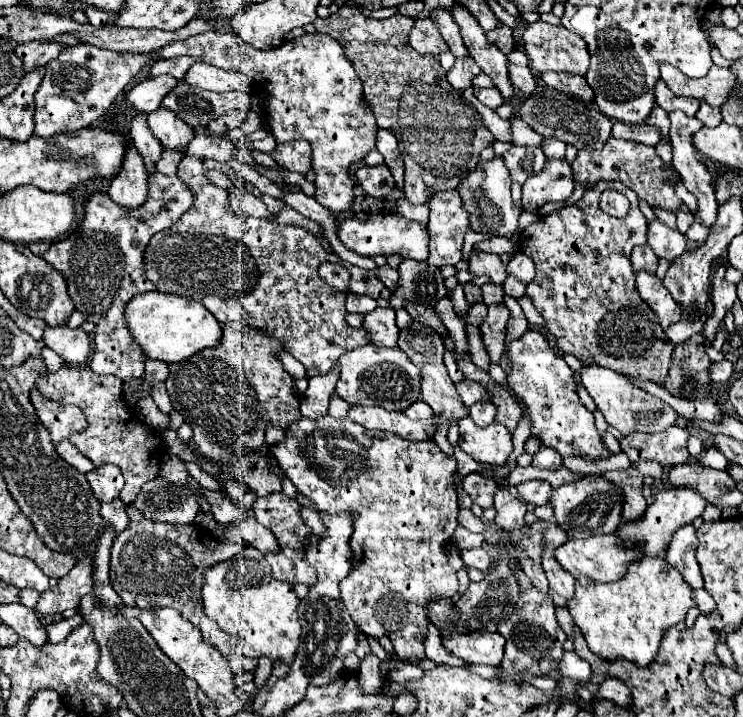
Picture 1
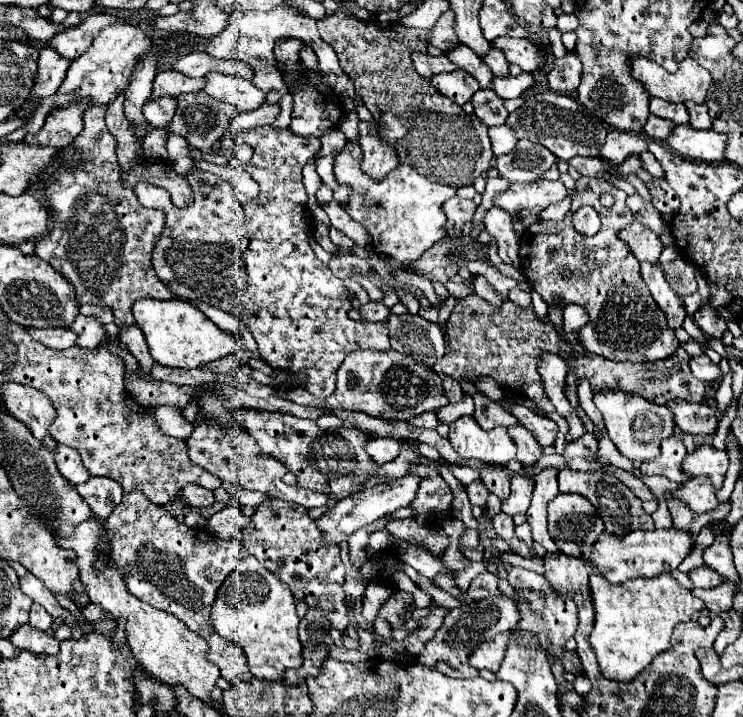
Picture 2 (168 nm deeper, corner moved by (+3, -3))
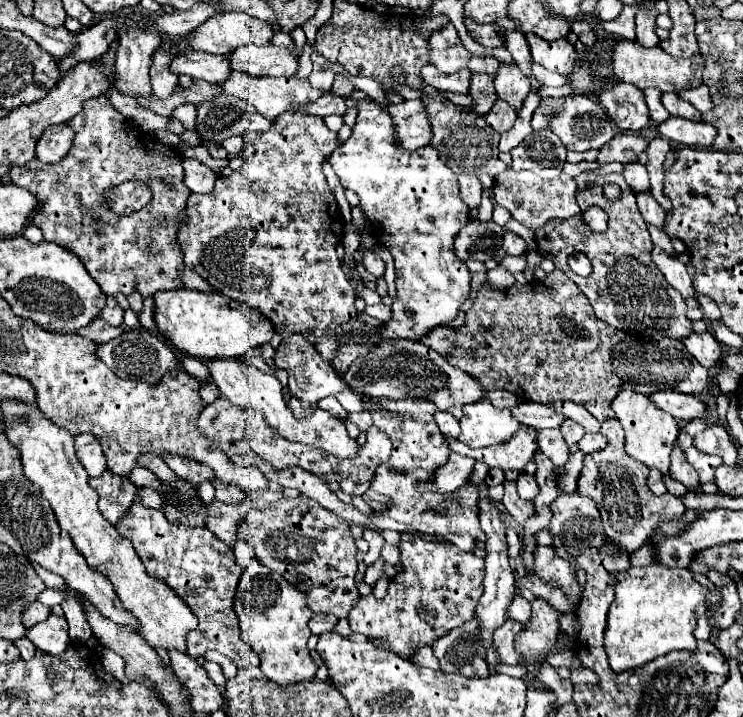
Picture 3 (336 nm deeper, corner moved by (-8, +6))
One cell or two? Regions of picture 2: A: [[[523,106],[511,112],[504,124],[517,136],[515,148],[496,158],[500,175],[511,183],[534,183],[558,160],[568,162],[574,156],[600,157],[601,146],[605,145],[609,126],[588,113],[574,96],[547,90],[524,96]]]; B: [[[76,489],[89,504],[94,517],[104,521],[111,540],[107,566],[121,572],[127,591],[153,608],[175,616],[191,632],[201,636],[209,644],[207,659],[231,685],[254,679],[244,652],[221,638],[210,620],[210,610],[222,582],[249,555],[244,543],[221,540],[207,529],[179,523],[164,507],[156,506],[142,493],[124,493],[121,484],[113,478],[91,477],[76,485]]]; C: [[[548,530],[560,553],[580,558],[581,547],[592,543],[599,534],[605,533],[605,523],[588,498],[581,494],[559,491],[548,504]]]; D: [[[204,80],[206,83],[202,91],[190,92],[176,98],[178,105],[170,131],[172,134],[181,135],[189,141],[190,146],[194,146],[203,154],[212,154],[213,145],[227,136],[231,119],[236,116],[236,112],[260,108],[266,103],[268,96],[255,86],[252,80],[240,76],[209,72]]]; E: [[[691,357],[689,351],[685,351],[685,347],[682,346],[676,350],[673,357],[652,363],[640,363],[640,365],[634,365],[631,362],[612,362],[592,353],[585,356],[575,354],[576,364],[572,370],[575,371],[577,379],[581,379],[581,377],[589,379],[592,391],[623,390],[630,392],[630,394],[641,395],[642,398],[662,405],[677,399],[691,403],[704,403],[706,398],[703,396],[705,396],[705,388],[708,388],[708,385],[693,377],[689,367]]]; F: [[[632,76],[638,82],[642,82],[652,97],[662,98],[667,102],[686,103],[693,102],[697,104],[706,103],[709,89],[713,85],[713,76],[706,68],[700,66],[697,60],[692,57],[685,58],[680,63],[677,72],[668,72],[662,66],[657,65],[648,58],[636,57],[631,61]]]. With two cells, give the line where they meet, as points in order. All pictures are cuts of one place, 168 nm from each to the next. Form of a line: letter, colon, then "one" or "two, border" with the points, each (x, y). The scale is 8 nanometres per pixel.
A: two, border (518, 139), (524, 137), (539, 143), (558, 159)
B: two, border (124, 493), (120, 502), (110, 512), (105, 521)
C: one
D: two, border (202, 91), (216, 99), (228, 101), (238, 110)
E: one
F: one

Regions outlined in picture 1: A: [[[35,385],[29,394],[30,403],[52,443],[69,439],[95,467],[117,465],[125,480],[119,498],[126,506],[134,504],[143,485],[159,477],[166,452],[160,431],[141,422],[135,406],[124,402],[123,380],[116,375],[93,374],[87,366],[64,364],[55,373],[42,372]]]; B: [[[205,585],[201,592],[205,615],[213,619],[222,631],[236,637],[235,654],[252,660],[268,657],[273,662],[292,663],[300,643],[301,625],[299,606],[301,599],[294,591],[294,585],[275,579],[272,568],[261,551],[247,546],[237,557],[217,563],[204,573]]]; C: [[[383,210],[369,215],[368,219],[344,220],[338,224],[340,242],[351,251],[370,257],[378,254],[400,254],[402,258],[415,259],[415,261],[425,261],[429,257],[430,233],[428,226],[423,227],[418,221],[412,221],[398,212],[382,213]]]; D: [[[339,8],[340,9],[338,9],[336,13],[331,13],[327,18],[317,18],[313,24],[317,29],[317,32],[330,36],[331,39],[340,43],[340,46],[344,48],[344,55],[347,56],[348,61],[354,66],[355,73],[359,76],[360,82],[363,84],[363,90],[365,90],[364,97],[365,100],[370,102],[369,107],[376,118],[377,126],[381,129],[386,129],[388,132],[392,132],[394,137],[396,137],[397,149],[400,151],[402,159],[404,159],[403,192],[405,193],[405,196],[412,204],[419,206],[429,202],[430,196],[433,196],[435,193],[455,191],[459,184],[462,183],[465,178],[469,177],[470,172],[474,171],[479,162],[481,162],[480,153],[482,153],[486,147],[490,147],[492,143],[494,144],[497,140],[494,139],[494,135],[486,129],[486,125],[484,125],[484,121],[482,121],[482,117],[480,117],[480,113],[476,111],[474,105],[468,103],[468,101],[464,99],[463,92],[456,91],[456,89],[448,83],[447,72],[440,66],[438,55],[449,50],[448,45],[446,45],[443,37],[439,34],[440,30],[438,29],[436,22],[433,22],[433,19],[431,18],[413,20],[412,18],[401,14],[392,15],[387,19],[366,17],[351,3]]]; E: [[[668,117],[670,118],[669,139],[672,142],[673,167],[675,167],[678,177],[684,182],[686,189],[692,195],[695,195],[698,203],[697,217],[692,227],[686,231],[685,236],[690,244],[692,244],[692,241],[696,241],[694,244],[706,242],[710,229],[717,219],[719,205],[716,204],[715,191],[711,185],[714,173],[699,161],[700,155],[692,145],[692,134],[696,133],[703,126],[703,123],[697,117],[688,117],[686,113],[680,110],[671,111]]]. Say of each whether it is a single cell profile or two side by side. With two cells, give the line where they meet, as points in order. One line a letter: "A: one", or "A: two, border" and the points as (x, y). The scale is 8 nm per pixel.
A: two, border (36, 387), (49, 398), (66, 401), (81, 410), (86, 425), (69, 438)
B: one
C: one
D: two, border (415, 20), (407, 34), (407, 42), (421, 54), (437, 56)
E: one

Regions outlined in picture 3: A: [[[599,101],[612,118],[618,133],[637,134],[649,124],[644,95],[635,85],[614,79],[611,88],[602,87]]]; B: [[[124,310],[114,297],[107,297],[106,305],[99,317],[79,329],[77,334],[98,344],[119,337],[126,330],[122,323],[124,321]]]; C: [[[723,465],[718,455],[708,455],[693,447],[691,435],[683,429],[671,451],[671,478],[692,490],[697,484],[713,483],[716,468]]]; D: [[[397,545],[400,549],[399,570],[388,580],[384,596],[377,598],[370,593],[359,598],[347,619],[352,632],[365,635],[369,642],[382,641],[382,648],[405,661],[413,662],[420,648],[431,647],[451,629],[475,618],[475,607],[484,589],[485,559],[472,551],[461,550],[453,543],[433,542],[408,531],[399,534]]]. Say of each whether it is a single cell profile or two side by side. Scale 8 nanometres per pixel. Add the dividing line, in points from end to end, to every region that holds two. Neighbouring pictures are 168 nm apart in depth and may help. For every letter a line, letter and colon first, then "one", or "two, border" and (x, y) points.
A: one
B: two, border (99, 317), (110, 324), (123, 326)
C: two, border (678, 439), (677, 443), (683, 450), (687, 461), (696, 471), (698, 482)
D: one

